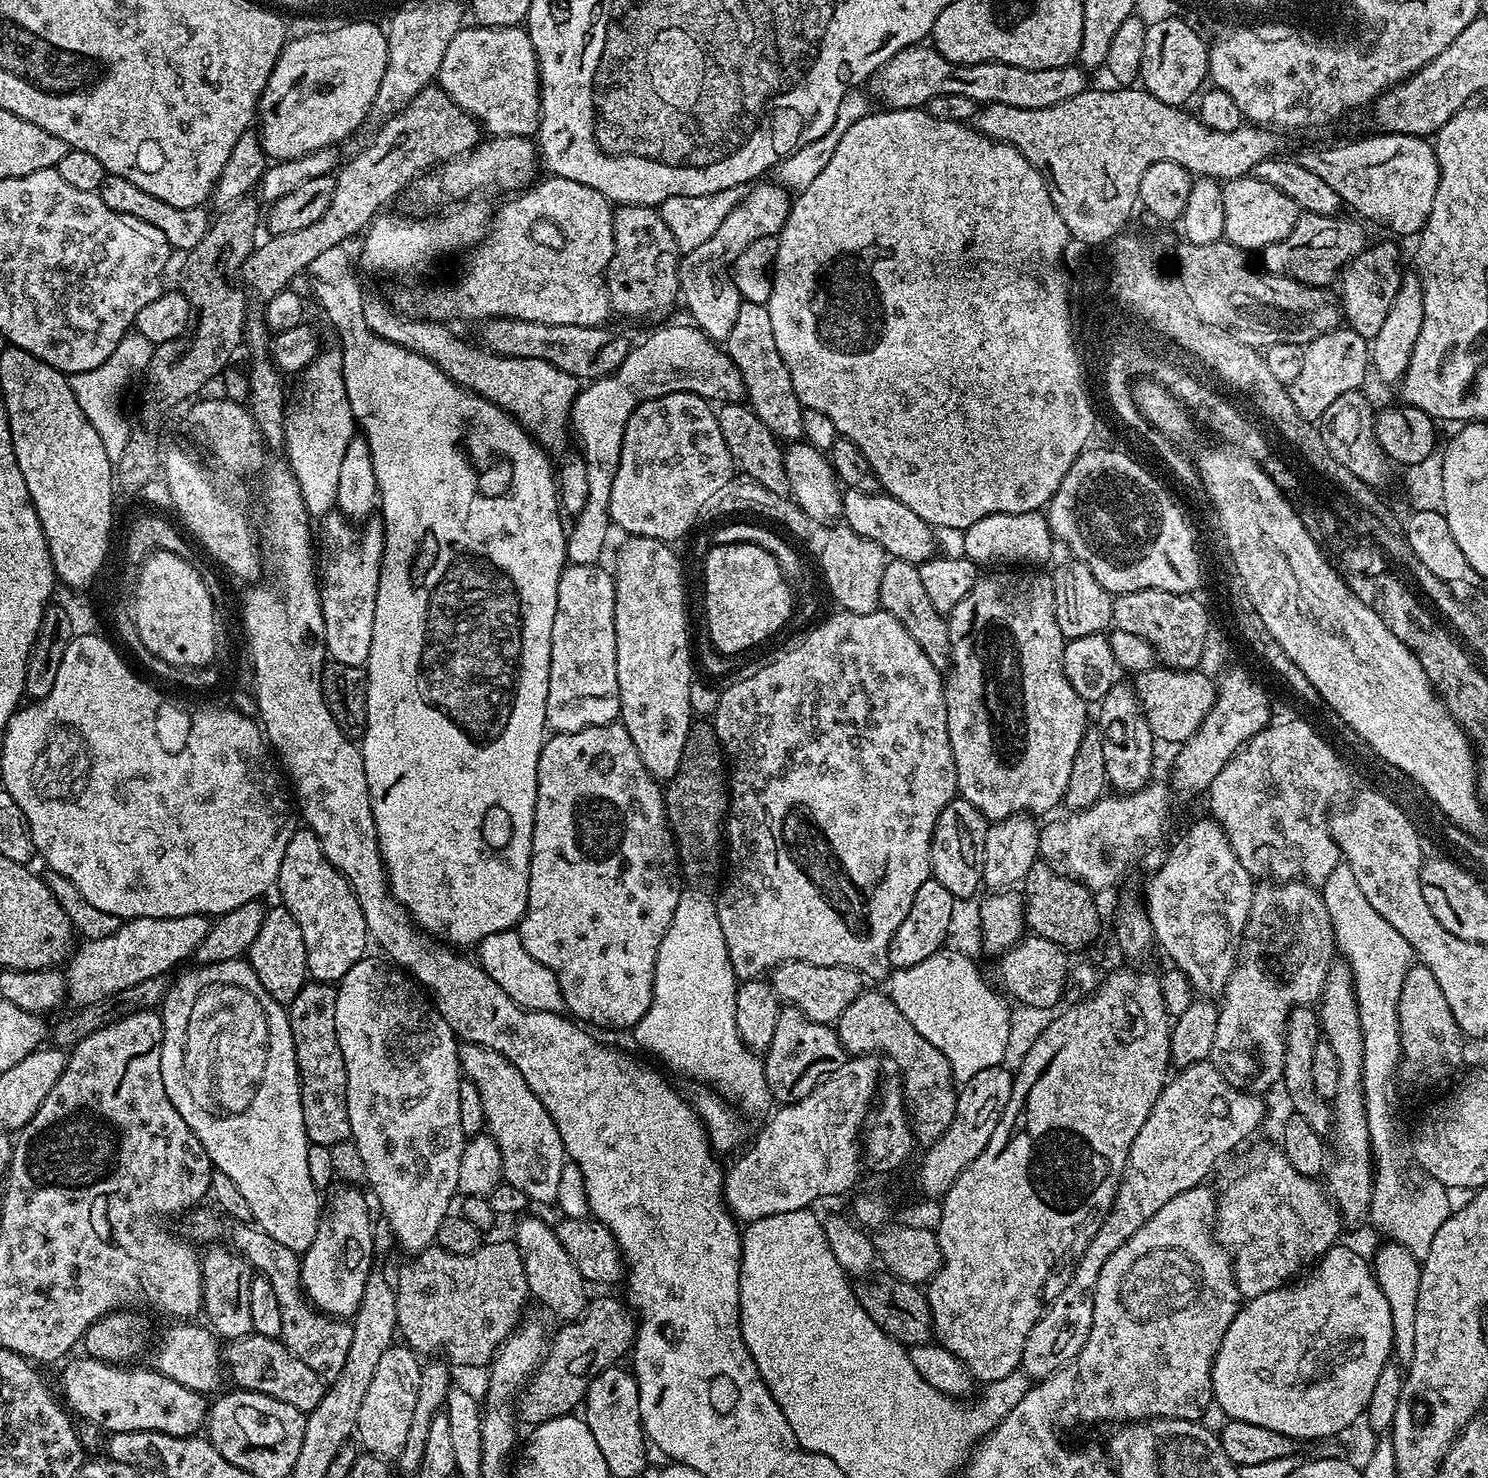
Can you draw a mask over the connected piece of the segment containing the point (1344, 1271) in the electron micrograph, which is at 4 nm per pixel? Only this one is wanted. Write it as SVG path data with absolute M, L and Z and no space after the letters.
M1337 1246L1325 1252L1307 1274L1301 1275L1295 1282L1289 1282L1282 1288L1270 1290L1270 1294L1258 1294L1258 1298L1247 1301L1236 1313L1234 1322L1226 1330L1222 1338L1222 1346L1212 1364L1212 1395L1214 1402L1220 1407L1228 1420L1254 1422L1254 1426L1266 1426L1266 1430L1278 1430L1278 1434L1286 1434L1292 1440L1324 1440L1327 1436L1336 1436L1343 1428L1348 1428L1356 1419L1365 1415L1374 1386L1378 1381L1385 1364L1393 1355L1392 1324L1390 1303L1379 1288L1379 1282L1373 1272L1373 1265L1363 1260L1352 1248Z

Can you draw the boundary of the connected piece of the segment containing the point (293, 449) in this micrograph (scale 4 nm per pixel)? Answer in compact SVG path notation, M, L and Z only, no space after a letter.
M333 350L333 352L321 351L317 355L316 359L312 361L310 367L307 369L306 375L308 377L304 380L304 392L308 395L308 405L305 406L304 412L292 412L289 411L284 417L284 449L283 455L288 455L288 460L286 459L287 467L292 469L294 478L298 482L298 486L302 490L302 498L304 499L304 505L308 511L309 517L312 518L323 518L328 515L329 512L333 511L337 507L336 505L336 495L338 494L338 474L342 467L342 458L346 455L346 446L352 440L354 431L356 428L356 420L352 416L352 411L350 410L350 402L348 401L348 395L346 394L346 382L344 381L344 367L342 366L342 355L339 351Z

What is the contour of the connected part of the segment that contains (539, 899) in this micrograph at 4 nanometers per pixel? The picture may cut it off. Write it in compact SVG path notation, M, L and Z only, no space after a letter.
M613 722L602 726L590 726L577 732L557 732L549 735L544 741L542 754L538 758L538 794L534 810L534 838L530 854L528 905L523 918L520 919L518 931L526 954L530 954L530 958L542 962L542 966L549 968L558 978L564 1008L577 1021L583 1022L585 1025L593 1024L593 1026L588 1025L593 1029L625 1028L625 1030L631 1030L646 1014L646 1010L650 1010L650 1002L654 998L658 946L662 946L662 938L666 938L666 930L670 930L670 918L674 918L674 909L678 907L681 891L680 862L676 851L676 841L673 840L672 830L668 827L668 815L664 809L664 794L661 785L652 777L650 770L642 762L642 754L638 754L638 746L634 746L634 738L630 738L630 734L624 729L623 724Z

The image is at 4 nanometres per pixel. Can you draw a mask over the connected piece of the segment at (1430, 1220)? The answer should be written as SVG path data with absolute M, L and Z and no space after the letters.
M1397 1145L1373 1151L1373 1178L1371 1206L1368 1220L1389 1241L1404 1245L1414 1257L1423 1260L1428 1256L1434 1238L1442 1224L1454 1211L1454 1203L1450 1200L1451 1193L1444 1184L1429 1179L1417 1192L1404 1197L1405 1158Z

